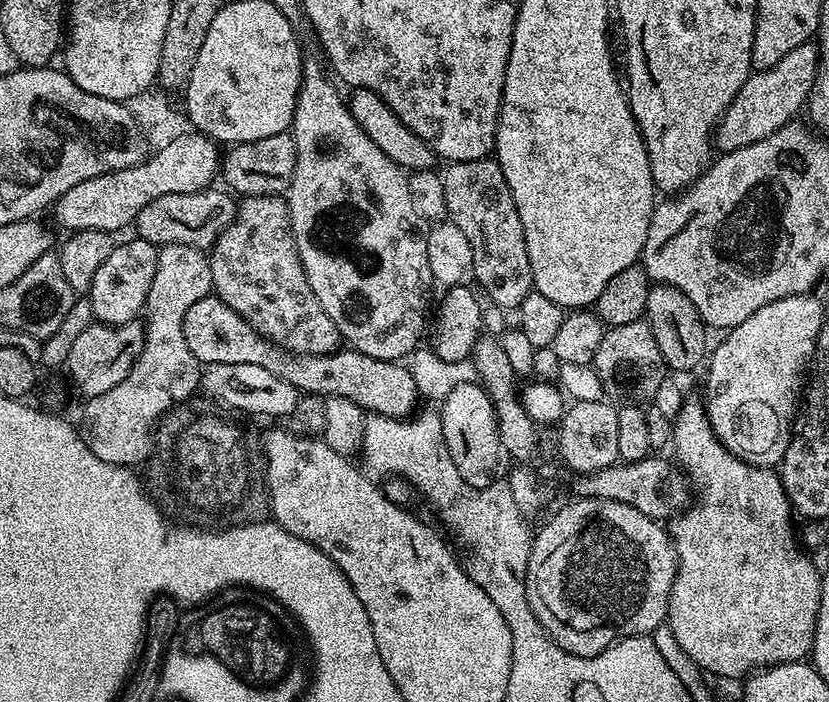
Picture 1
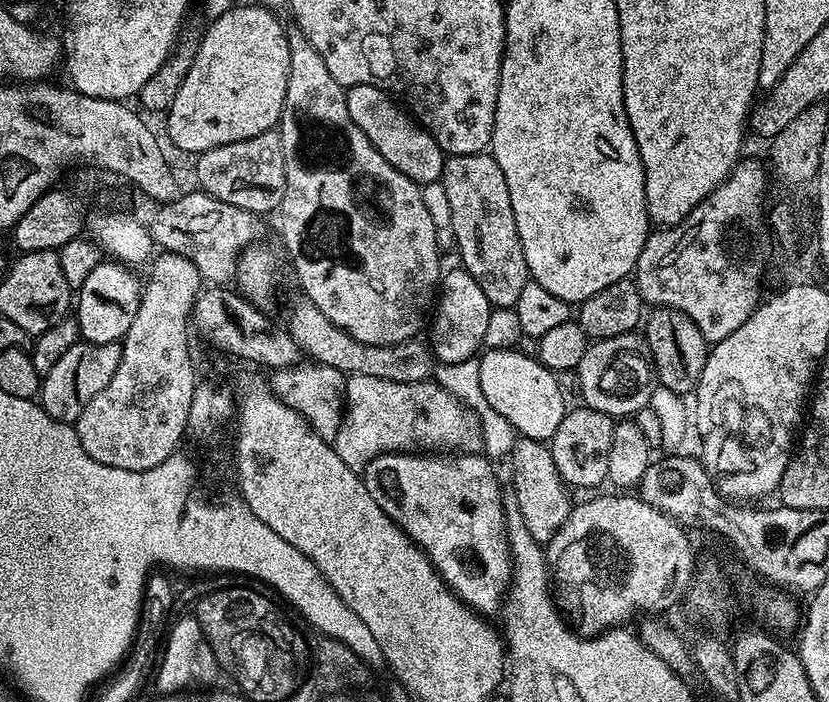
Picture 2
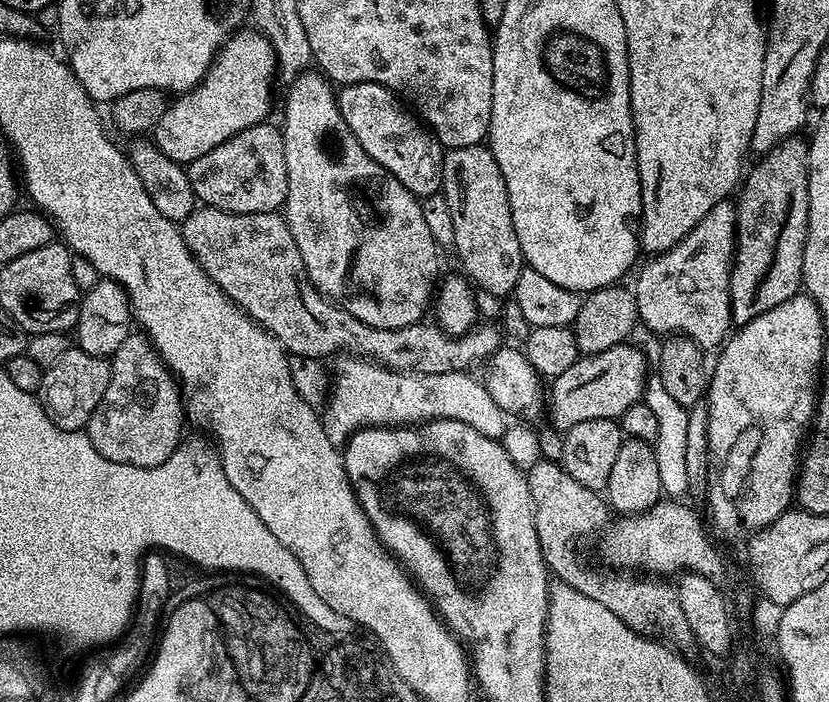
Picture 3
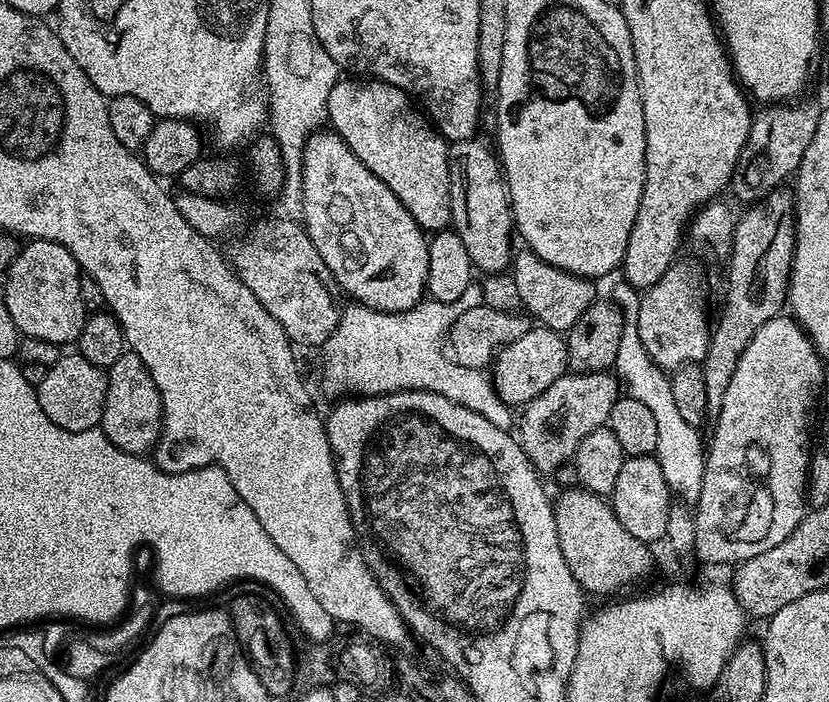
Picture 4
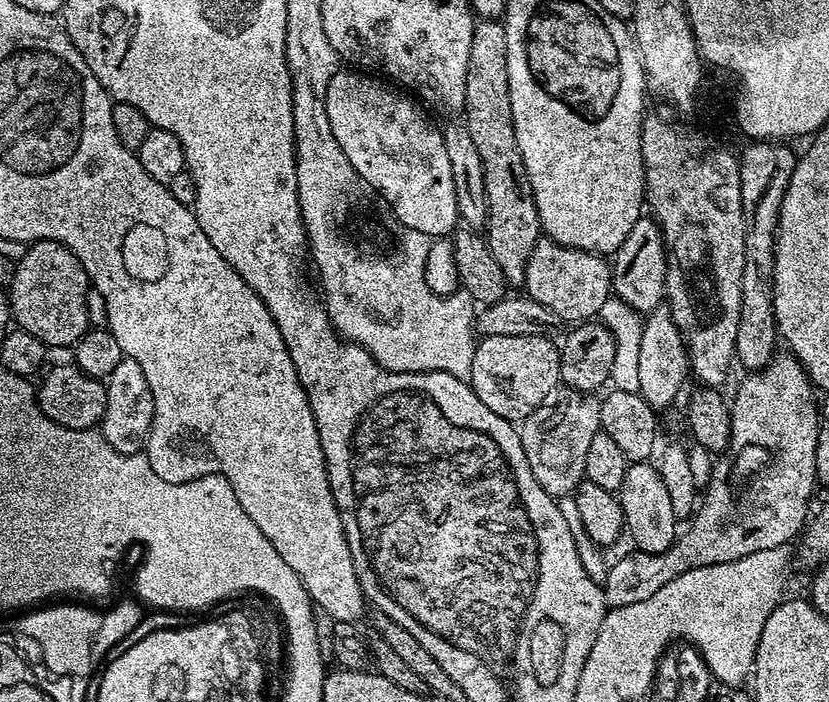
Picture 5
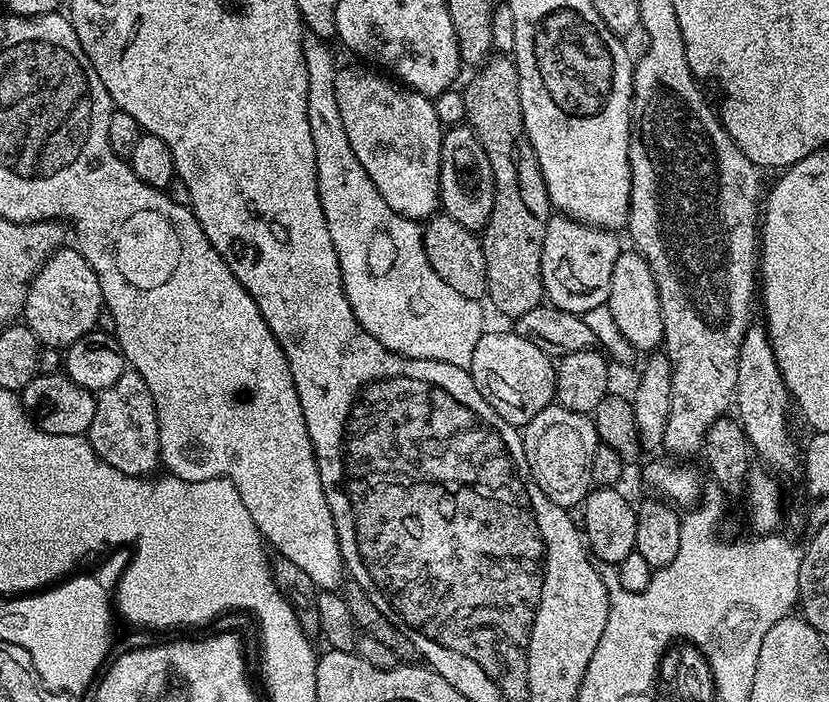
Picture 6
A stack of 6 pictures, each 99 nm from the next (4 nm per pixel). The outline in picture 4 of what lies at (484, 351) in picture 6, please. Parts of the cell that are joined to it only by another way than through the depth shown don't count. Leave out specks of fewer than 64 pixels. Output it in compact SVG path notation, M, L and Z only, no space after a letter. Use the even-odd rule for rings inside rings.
M534 326L526 334L522 334L522 338L517 338L515 342L510 342L510 346L506 346L497 354L490 368L490 379L503 404L523 406L530 403L534 398L538 398L538 394L542 394L542 390L546 390L546 386L558 382L558 378L568 371L567 339L552 328Z

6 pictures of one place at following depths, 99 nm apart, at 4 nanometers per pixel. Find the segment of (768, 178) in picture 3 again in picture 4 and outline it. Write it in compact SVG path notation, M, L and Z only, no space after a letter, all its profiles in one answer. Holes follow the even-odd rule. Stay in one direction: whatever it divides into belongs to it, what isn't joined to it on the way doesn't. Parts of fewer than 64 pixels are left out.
M776 188L764 199L747 205L732 231L732 250L726 257L728 289L724 292L724 317L717 324L715 321L702 361L708 416L712 418L722 410L722 398L726 398L726 386L734 378L742 350L750 346L750 338L762 330L767 320L781 315L788 298L788 279L792 277L792 255L796 249L796 198L786 189Z

